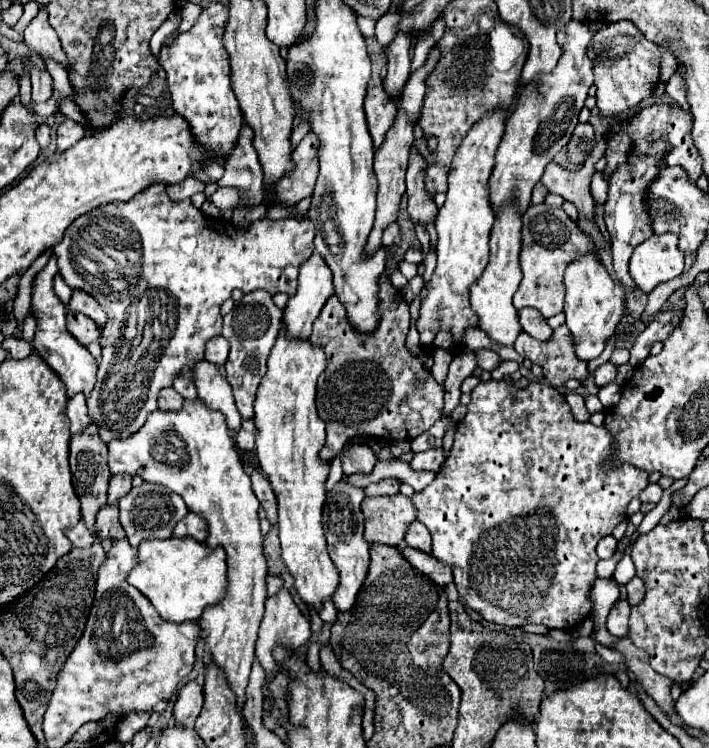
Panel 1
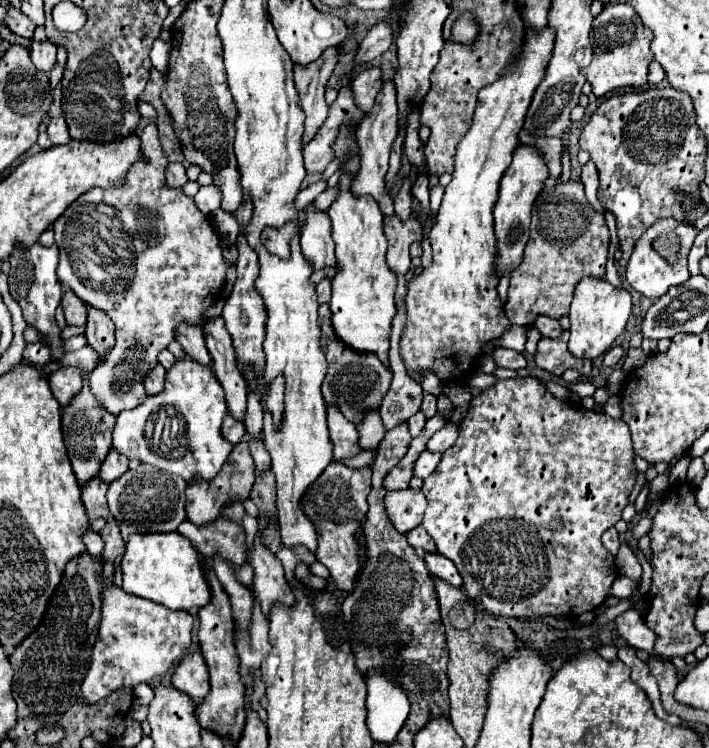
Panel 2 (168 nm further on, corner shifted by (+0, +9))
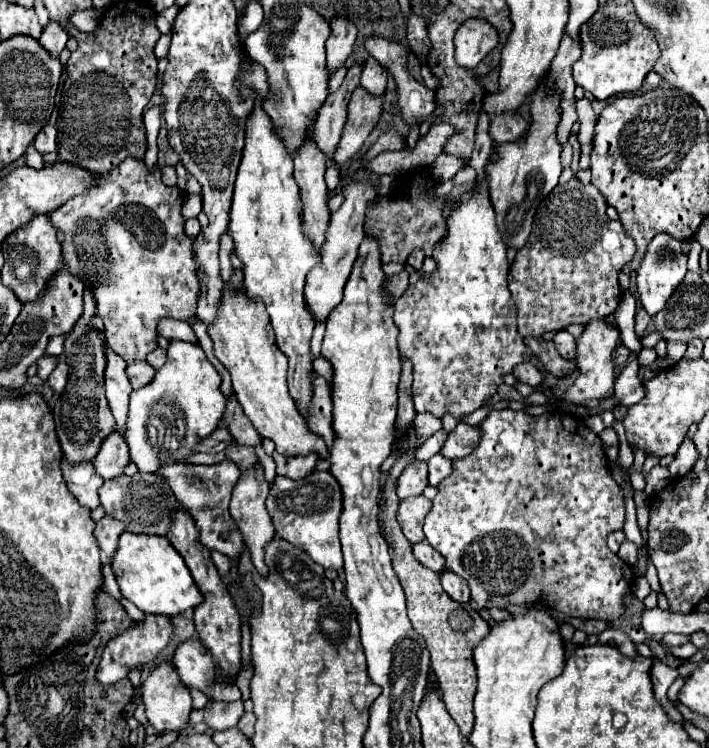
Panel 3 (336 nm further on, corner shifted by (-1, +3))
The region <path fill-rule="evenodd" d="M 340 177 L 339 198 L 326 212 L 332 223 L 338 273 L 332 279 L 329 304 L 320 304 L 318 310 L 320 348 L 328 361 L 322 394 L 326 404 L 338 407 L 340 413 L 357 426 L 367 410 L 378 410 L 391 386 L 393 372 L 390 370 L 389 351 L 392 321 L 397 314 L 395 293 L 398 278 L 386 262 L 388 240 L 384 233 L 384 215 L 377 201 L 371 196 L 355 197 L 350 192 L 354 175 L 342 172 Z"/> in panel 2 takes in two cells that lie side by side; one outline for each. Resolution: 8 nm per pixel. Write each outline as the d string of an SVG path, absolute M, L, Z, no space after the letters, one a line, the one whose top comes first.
M342 172L340 177L338 181L339 198L331 204L330 209L326 212L331 218L332 237L336 246L336 265L338 266L338 273L332 279L332 296L328 304L331 310L331 326L337 339L342 341L348 349L356 353L375 355L383 365L390 368L390 336L392 321L397 314L395 293L398 278L386 262L388 240L384 233L384 215L373 197L355 197L350 192L354 175Z
M320 304L318 310L320 327L320 348L327 358L328 368L322 384L322 394L326 404L335 405L346 419L360 425L367 410L378 410L389 391L393 372L372 354L356 353L337 339L331 326L331 310L328 304Z

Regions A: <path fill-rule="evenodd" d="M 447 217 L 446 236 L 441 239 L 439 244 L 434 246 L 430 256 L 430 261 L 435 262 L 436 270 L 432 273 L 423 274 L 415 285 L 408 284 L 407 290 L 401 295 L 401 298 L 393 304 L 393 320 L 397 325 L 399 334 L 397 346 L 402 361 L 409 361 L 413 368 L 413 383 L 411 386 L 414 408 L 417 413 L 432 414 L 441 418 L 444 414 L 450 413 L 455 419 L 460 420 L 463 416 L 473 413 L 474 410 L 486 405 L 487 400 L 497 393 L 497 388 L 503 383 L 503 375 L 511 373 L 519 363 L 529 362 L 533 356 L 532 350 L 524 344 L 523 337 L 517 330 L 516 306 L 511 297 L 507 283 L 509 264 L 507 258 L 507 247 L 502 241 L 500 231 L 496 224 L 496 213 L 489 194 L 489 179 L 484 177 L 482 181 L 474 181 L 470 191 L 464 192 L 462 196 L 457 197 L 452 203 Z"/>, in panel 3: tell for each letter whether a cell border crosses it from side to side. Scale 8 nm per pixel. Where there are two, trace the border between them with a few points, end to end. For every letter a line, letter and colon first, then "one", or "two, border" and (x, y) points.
A: one

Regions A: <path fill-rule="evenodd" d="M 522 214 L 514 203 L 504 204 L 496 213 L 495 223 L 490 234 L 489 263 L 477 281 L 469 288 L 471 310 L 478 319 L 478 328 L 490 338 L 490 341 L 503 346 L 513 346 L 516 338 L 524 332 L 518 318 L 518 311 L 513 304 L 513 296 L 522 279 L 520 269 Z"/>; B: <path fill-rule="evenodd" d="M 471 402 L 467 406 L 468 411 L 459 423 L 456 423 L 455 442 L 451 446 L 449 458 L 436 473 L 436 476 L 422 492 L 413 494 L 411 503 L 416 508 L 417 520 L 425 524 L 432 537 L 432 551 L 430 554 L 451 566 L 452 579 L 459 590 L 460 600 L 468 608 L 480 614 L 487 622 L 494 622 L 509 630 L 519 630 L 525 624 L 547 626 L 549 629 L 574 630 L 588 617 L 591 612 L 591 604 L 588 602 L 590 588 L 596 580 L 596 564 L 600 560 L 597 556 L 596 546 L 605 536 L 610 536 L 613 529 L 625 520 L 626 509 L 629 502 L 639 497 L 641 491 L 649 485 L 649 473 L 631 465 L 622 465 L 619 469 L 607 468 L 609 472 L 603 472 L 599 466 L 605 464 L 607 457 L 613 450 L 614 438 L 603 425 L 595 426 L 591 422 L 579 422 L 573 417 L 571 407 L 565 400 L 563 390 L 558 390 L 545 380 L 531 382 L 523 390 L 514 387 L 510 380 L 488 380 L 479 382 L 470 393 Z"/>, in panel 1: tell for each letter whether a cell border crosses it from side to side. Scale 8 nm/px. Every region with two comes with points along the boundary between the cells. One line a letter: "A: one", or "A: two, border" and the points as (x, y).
A: one
B: one

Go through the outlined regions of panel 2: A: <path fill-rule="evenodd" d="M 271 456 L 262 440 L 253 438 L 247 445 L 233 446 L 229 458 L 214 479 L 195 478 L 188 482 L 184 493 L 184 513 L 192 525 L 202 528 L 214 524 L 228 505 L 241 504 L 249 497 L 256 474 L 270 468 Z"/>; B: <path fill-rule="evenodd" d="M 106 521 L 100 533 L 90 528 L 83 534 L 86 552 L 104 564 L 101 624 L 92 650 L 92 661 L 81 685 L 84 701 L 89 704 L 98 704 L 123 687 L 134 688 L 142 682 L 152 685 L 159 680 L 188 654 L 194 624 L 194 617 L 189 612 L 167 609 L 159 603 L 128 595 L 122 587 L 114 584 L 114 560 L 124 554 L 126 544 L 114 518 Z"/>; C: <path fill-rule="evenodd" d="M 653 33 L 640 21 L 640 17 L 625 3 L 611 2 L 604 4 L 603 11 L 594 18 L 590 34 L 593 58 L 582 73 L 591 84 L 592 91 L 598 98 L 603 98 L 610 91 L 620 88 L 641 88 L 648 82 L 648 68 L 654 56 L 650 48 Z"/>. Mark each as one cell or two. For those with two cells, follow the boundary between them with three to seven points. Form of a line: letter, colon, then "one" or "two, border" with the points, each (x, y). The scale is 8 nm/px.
A: two, border (247, 445), (252, 459), (257, 472)
B: two, border (99, 533), (98, 535), (103, 541), (104, 563)
C: one

